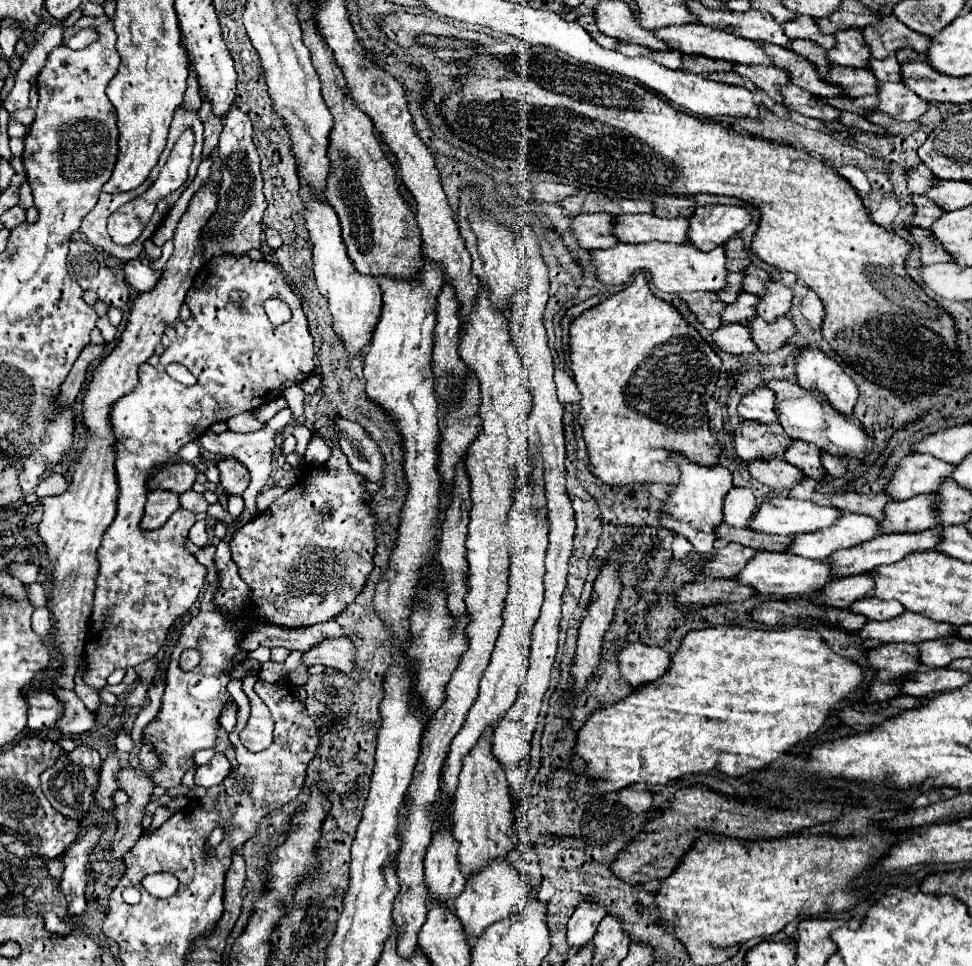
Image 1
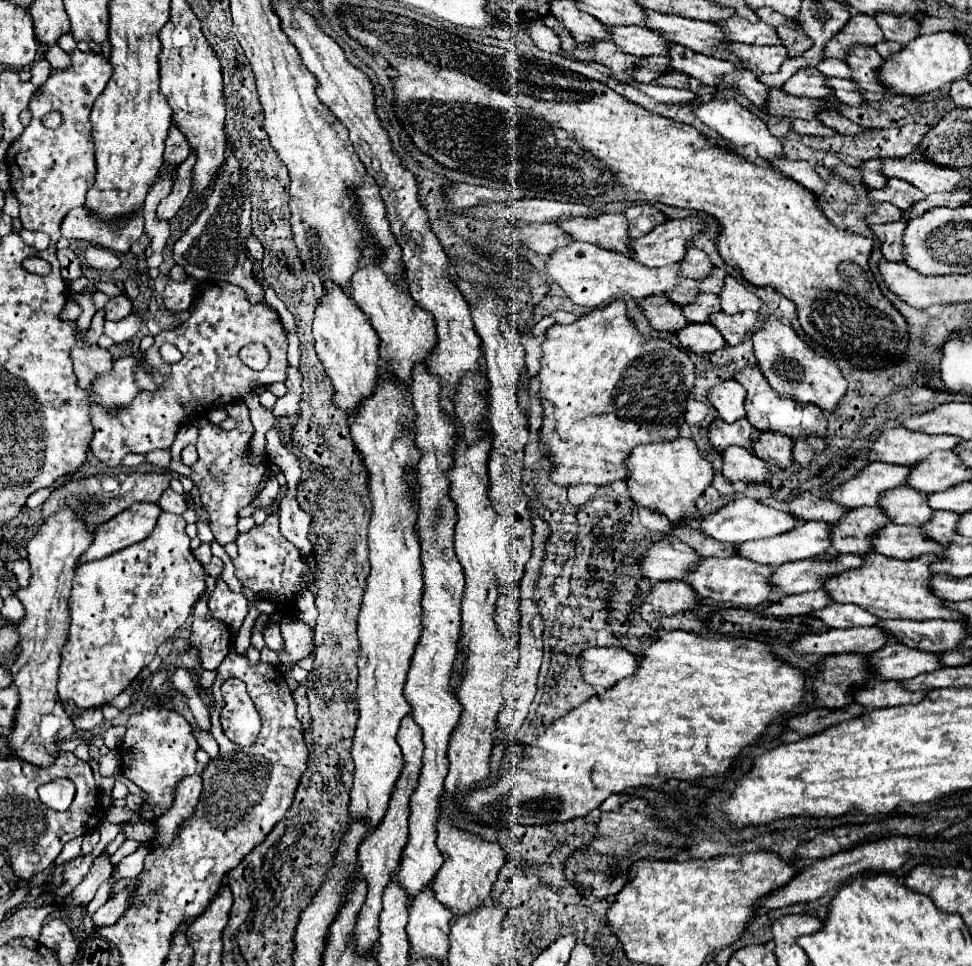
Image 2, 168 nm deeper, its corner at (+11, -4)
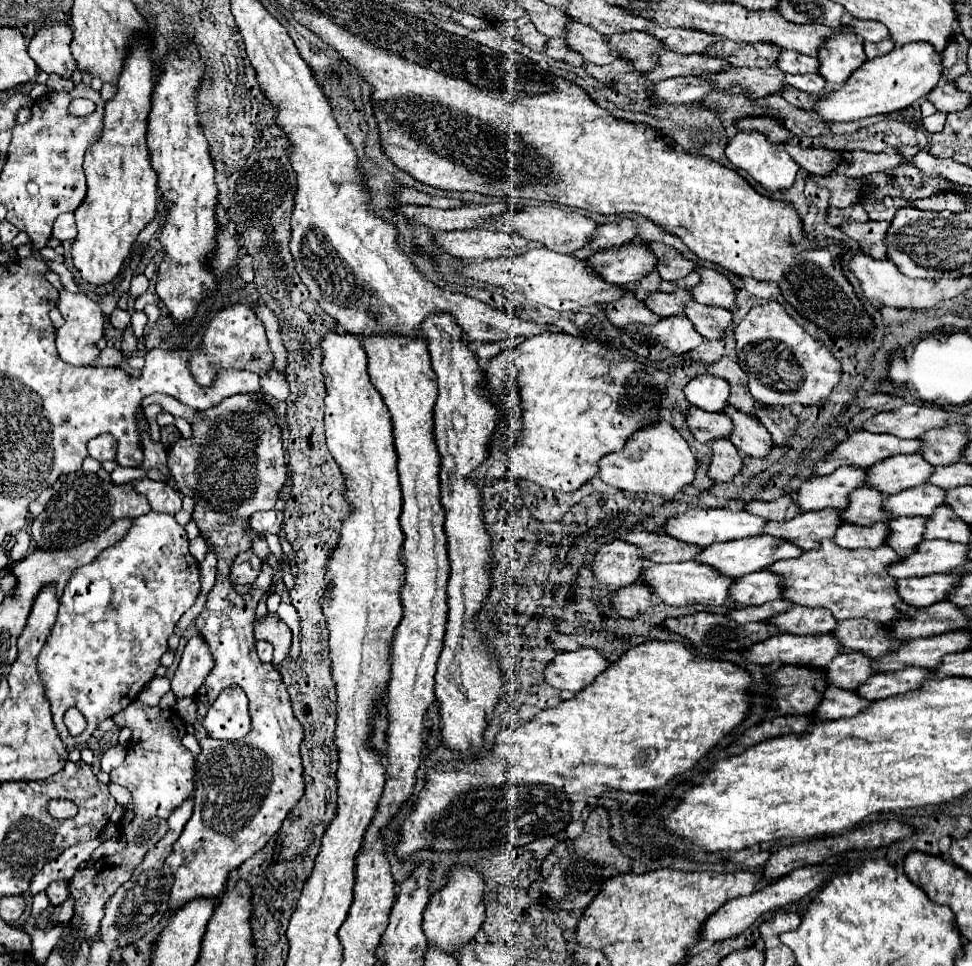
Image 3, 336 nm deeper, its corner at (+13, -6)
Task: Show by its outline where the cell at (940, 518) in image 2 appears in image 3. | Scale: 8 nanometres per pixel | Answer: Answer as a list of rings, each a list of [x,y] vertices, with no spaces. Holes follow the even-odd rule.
[[[898,517],[890,523],[890,529],[894,529],[894,537],[890,537],[890,547],[894,547],[896,553],[912,555],[916,553],[916,547],[924,541],[926,531],[926,517]]]

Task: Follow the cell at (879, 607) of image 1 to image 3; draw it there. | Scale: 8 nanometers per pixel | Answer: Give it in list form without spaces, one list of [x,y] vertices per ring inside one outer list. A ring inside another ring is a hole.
[[[794,605],[790,611],[780,613],[778,617],[770,619],[776,627],[786,633],[794,635],[818,635],[818,633],[832,633],[838,627],[838,621],[828,609],[810,609]]]

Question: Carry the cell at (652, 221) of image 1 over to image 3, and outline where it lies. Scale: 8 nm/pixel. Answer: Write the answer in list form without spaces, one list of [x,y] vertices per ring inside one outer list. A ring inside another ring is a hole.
[[[530,205],[526,209],[518,209],[518,213],[506,213],[498,219],[494,219],[488,229],[492,229],[492,227],[498,231],[522,233],[522,237],[532,239],[532,241],[540,241],[548,249],[554,249],[560,253],[574,253],[590,243],[594,231],[598,229],[598,223],[584,217],[584,215],[578,215],[574,211],[564,211],[564,209],[558,209],[552,205],[546,205],[546,207],[544,205]]]

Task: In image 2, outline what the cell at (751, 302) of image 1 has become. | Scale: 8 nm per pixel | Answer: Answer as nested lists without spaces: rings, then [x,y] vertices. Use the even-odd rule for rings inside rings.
[[[700,293],[694,297],[694,301],[682,305],[684,317],[690,323],[706,323],[710,313],[720,311],[720,297],[718,295],[710,295],[710,293]]]

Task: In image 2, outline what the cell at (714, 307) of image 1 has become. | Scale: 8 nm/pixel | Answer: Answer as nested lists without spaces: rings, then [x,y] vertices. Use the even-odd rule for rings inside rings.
[[[650,295],[648,299],[642,299],[638,309],[644,313],[650,327],[656,331],[676,331],[688,325],[682,309],[670,303],[664,295]]]

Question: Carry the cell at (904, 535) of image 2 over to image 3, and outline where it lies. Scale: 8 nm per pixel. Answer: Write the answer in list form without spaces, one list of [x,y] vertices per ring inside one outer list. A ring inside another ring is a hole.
[[[846,523],[846,525],[842,525],[842,529],[838,529],[838,537],[834,537],[834,541],[846,549],[858,549],[858,547],[878,549],[886,543],[888,537],[890,537],[888,525],[862,527],[862,525]]]

